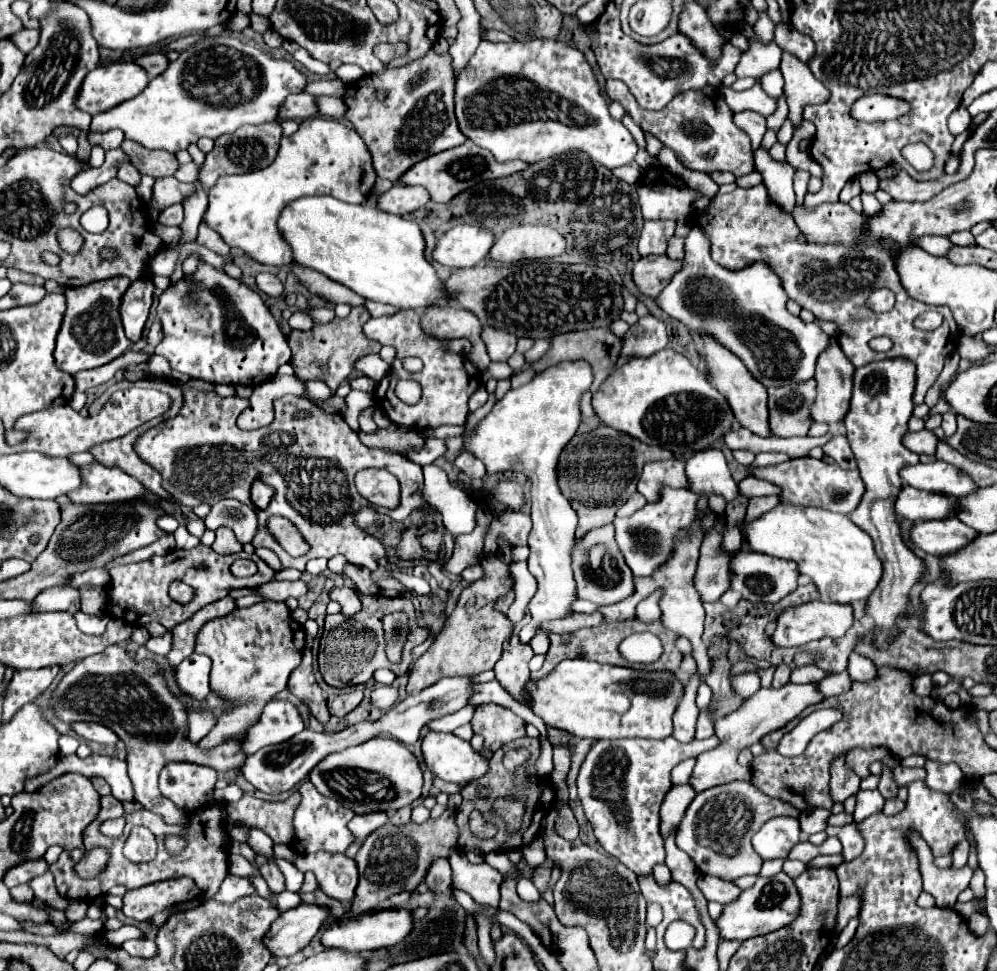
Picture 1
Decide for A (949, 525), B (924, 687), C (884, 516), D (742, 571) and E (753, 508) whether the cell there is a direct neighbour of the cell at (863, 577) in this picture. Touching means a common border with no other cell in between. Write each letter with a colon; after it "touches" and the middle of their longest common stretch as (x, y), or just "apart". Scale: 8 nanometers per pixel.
A: apart
B: apart
C: touches (874, 551)
D: touches (780, 557)
E: touches (762, 514)

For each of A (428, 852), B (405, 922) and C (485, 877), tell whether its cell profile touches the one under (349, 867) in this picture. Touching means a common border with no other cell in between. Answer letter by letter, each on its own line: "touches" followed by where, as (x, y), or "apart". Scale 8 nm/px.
A: touches (357, 879)
B: apart
C: apart

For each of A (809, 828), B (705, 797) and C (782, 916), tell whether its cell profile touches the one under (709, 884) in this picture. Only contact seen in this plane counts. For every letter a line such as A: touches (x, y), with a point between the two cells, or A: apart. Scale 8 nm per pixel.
A: apart
B: touches (713, 876)
C: touches (733, 900)

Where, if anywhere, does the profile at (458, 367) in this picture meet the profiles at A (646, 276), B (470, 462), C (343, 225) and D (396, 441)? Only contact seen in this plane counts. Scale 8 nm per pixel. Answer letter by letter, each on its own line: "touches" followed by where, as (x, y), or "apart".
A: apart
B: apart
C: touches (411, 309)
D: touches (405, 426)

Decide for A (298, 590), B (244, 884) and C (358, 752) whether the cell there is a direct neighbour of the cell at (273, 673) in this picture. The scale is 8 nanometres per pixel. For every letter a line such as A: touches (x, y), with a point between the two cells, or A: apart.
A: touches (276, 601)
B: apart
C: apart

